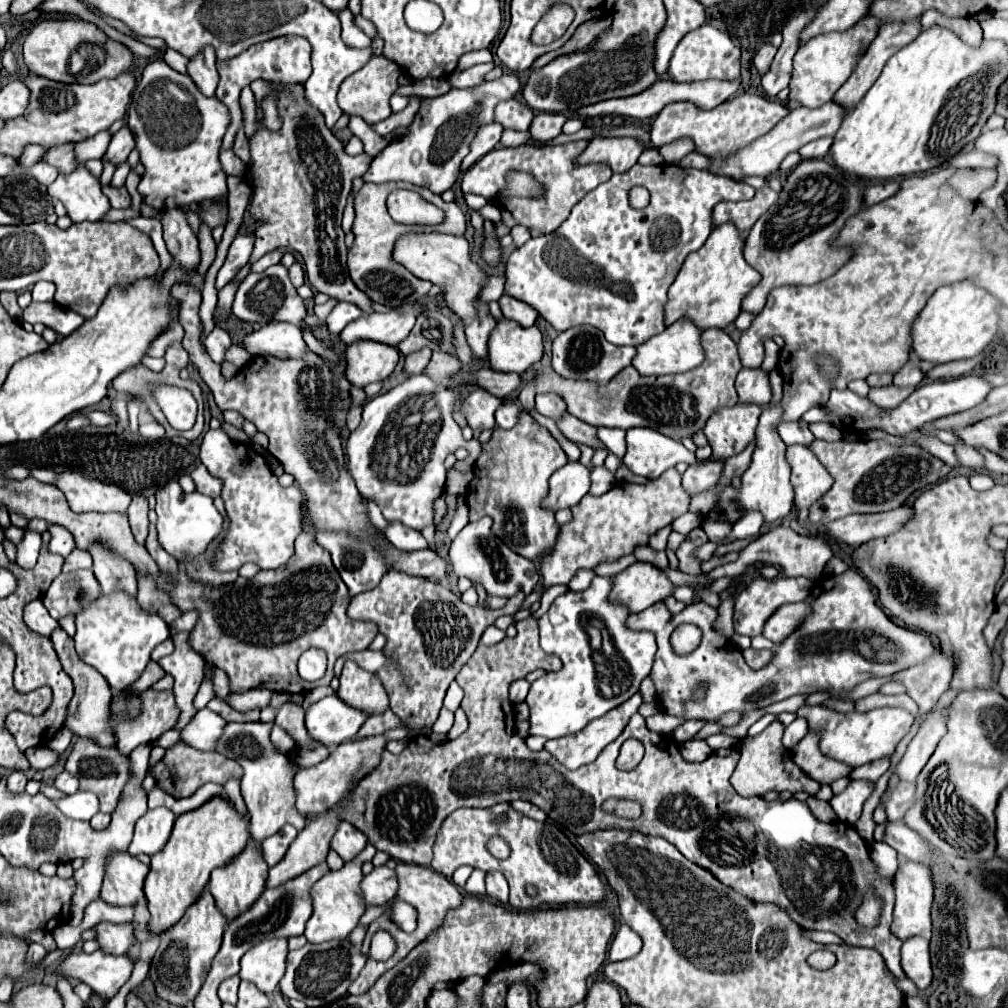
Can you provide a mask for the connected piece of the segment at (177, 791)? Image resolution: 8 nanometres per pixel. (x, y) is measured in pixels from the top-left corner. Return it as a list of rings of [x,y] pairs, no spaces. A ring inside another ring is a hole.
[[[184,741],[172,745],[166,749],[166,755],[164,759],[152,769],[154,773],[154,779],[156,779],[156,785],[162,785],[162,789],[174,797],[190,797],[192,793],[196,793],[198,787],[202,787],[204,783],[218,783],[218,785],[224,785],[230,777],[236,777],[240,779],[242,777],[242,767],[228,759],[228,757],[222,757],[220,753],[214,753],[214,751],[200,751],[200,749],[194,749],[190,745],[186,745]]]

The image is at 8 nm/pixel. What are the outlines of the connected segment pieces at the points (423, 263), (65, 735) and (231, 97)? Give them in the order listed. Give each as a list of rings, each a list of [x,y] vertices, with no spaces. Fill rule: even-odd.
[[[422,233],[422,235],[404,235],[394,249],[394,259],[402,263],[410,273],[420,279],[426,279],[442,289],[444,303],[460,317],[464,324],[477,318],[478,295],[488,279],[484,269],[476,265],[470,257],[470,247],[464,237],[442,235],[442,233]]]
[[[60,729],[58,733],[54,736],[52,741],[50,741],[47,746],[58,754],[63,753],[72,741],[72,733],[70,733],[70,729]]]
[[[294,35],[276,37],[276,39],[270,39],[266,43],[260,43],[256,47],[246,49],[238,57],[232,57],[228,61],[218,61],[216,67],[218,67],[218,75],[220,75],[216,95],[220,97],[222,103],[228,105],[230,115],[232,115],[232,123],[230,123],[226,135],[224,135],[222,149],[232,149],[234,137],[236,137],[238,129],[242,127],[241,107],[239,104],[240,91],[246,85],[250,85],[252,81],[256,81],[256,79],[268,81],[274,87],[306,83],[306,79],[310,77],[310,71],[312,71],[312,67],[310,67],[310,43],[304,37],[294,37]]]

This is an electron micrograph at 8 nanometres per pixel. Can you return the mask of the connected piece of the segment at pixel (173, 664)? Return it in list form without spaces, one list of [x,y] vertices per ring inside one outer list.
[[[190,631],[176,633],[172,637],[174,641],[172,655],[166,655],[158,661],[160,667],[174,677],[173,693],[176,704],[180,708],[180,717],[174,725],[176,731],[182,731],[197,712],[193,706],[193,698],[203,680],[204,661],[188,645],[188,639],[190,639]]]

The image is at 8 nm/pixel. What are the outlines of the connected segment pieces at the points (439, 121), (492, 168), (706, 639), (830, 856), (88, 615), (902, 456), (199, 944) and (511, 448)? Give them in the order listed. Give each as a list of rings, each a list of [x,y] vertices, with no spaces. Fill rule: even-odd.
[[[502,75],[496,81],[488,81],[474,89],[452,89],[442,97],[426,99],[422,109],[414,117],[410,131],[394,139],[380,155],[374,157],[370,169],[364,173],[364,181],[410,181],[420,187],[428,187],[432,193],[448,191],[460,173],[460,163],[468,153],[468,145],[474,139],[478,125],[494,121],[494,105],[504,99],[512,99],[522,89],[516,75]]]
[[[570,141],[564,145],[554,145],[554,147],[504,147],[504,149],[494,149],[490,155],[484,155],[478,163],[474,163],[462,177],[462,191],[464,193],[476,193],[486,197],[492,203],[498,203],[502,209],[502,223],[508,227],[514,225],[524,225],[530,229],[532,237],[540,237],[544,233],[556,231],[562,221],[570,215],[570,209],[592,189],[596,189],[600,183],[608,181],[612,177],[612,171],[608,165],[582,165],[578,167],[574,163],[574,157],[586,149],[588,141]],[[508,171],[528,171],[532,173],[544,187],[546,193],[540,199],[516,199],[516,197],[502,197],[504,189],[504,177]]]
[[[848,569],[842,575],[826,575],[812,587],[806,601],[812,607],[810,617],[806,617],[802,625],[798,625],[776,647],[774,659],[758,671],[750,669],[742,659],[742,653],[728,645],[722,633],[714,631],[712,623],[716,621],[716,609],[702,601],[686,607],[678,615],[668,611],[664,603],[654,603],[650,609],[630,615],[630,627],[650,629],[658,637],[658,653],[650,677],[656,685],[656,697],[662,709],[670,715],[686,719],[714,721],[722,713],[744,713],[750,709],[768,707],[792,695],[828,691],[838,697],[870,677],[892,675],[910,667],[910,663],[922,663],[934,653],[928,635],[898,627],[890,621],[890,617],[876,605],[872,585],[856,569]],[[682,623],[692,623],[702,631],[702,641],[690,655],[676,655],[670,645],[672,631]],[[698,681],[708,683],[706,697],[700,703],[692,701]]]
[[[528,617],[528,619],[524,619],[524,621],[518,621],[518,623],[516,623],[516,629],[518,629],[518,635],[512,637],[512,639],[506,637],[506,639],[502,639],[500,643],[496,643],[496,645],[492,645],[492,647],[478,647],[476,653],[470,657],[468,665],[464,665],[462,671],[460,671],[458,677],[456,677],[456,683],[462,685],[462,689],[464,689],[464,693],[466,693],[466,695],[464,695],[464,701],[462,701],[462,709],[466,711],[466,717],[468,717],[468,723],[470,723],[468,729],[466,729],[458,739],[444,741],[444,743],[432,743],[428,737],[424,737],[424,735],[416,735],[416,737],[406,745],[406,749],[404,749],[400,755],[392,755],[390,751],[384,751],[384,755],[382,755],[382,763],[378,765],[378,769],[374,769],[372,775],[366,775],[366,777],[358,783],[358,787],[356,787],[356,795],[352,793],[350,799],[346,801],[346,805],[342,805],[342,809],[338,809],[338,815],[340,815],[344,821],[348,821],[348,823],[352,823],[354,827],[358,827],[358,829],[368,837],[368,841],[370,841],[372,845],[376,845],[378,851],[386,851],[386,853],[392,855],[394,859],[400,859],[400,861],[406,861],[406,863],[418,863],[418,865],[428,865],[428,863],[430,863],[430,857],[432,857],[432,845],[434,845],[434,841],[436,841],[436,833],[438,833],[442,821],[444,821],[452,811],[456,811],[456,809],[460,809],[460,807],[468,807],[468,805],[470,805],[470,807],[492,807],[492,805],[496,805],[496,803],[510,803],[510,801],[514,801],[514,799],[524,799],[524,801],[530,801],[530,803],[538,805],[540,809],[546,811],[546,815],[548,815],[550,819],[558,821],[560,825],[564,825],[568,831],[572,831],[572,833],[576,833],[576,835],[592,833],[592,831],[598,831],[598,829],[624,829],[624,831],[640,831],[640,833],[644,833],[644,835],[660,835],[660,837],[666,839],[668,843],[676,845],[676,849],[678,849],[686,859],[690,859],[690,861],[694,861],[696,865],[708,869],[710,873],[714,873],[714,877],[718,877],[724,885],[730,885],[732,889],[738,889],[742,895],[746,895],[746,897],[750,897],[750,899],[754,899],[754,901],[776,903],[780,909],[786,909],[786,911],[790,913],[790,917],[796,919],[804,929],[832,931],[832,933],[840,935],[848,945],[876,949],[876,951],[884,957],[888,969],[890,969],[896,977],[906,977],[906,975],[902,973],[902,967],[900,967],[900,945],[902,945],[902,941],[890,933],[892,907],[894,907],[894,885],[892,885],[892,881],[876,879],[876,873],[874,873],[876,867],[874,867],[874,863],[872,863],[872,859],[870,859],[870,853],[868,853],[868,847],[866,847],[864,839],[854,831],[852,825],[846,825],[846,823],[842,823],[842,821],[836,821],[836,823],[820,823],[820,821],[816,821],[816,818],[806,803],[794,799],[794,797],[784,799],[784,801],[782,801],[782,799],[766,801],[766,799],[762,799],[762,797],[752,797],[752,799],[744,799],[744,797],[740,797],[740,795],[734,791],[734,787],[730,785],[730,781],[728,781],[728,779],[730,779],[730,773],[734,771],[734,767],[736,767],[736,763],[738,763],[738,759],[740,759],[740,751],[738,751],[738,747],[728,747],[728,749],[714,751],[714,753],[712,753],[706,761],[702,761],[702,763],[688,763],[688,761],[682,759],[680,749],[678,749],[678,743],[668,743],[668,737],[662,737],[662,735],[658,735],[658,733],[652,733],[652,731],[646,727],[644,717],[636,713],[636,715],[630,717],[630,721],[628,721],[626,729],[622,731],[622,735],[610,743],[610,745],[608,745],[608,747],[598,755],[596,761],[592,761],[592,763],[588,763],[588,765],[582,765],[582,767],[578,767],[576,771],[566,769],[564,765],[560,765],[558,761],[554,761],[554,757],[550,757],[550,753],[546,753],[546,751],[538,751],[538,753],[530,751],[530,749],[526,747],[524,739],[518,737],[516,731],[514,731],[514,721],[512,720],[514,713],[510,711],[510,709],[512,709],[512,707],[510,707],[512,703],[508,701],[508,687],[510,687],[510,683],[512,683],[514,679],[524,679],[526,675],[534,671],[534,669],[543,668],[547,672],[559,671],[562,668],[562,661],[559,657],[542,651],[540,643],[538,643],[538,623],[536,623],[532,617]],[[628,737],[642,739],[642,743],[644,743],[644,747],[646,747],[646,755],[644,755],[644,759],[640,761],[640,765],[638,765],[636,769],[632,769],[632,771],[618,771],[614,763],[616,763],[621,745],[626,739],[628,739]],[[604,797],[632,797],[632,799],[638,799],[638,801],[642,803],[642,807],[644,807],[644,813],[642,813],[640,821],[618,821],[616,817],[606,817],[606,815],[602,813],[602,809],[600,809]],[[724,818],[730,821],[730,825],[732,825],[732,829],[734,829],[736,833],[724,833]],[[784,849],[788,849],[788,857],[782,855]],[[868,889],[878,889],[878,893],[882,895],[882,899],[886,899],[886,905],[884,905],[884,911],[882,911],[880,925],[874,927],[874,929],[866,929],[866,927],[858,925],[856,919],[854,919],[854,909],[862,903],[862,895],[864,895],[864,891],[868,891]]]
[[[116,589],[112,595],[100,595],[94,603],[82,607],[76,615],[76,627],[74,641],[80,659],[102,673],[116,691],[132,685],[148,665],[152,649],[170,637],[168,623],[160,615],[144,611],[140,603],[122,589]]]
[[[816,439],[810,449],[834,477],[834,487],[810,507],[812,523],[836,521],[850,513],[880,513],[896,509],[904,505],[912,493],[942,481],[952,469],[918,445],[896,447],[886,441],[826,443]]]
[[[206,889],[200,899],[184,913],[184,917],[166,933],[160,935],[160,947],[150,965],[150,979],[154,983],[156,995],[176,1007],[186,1007],[192,1003],[212,967],[212,959],[216,957],[222,945],[226,919],[214,905],[214,897]]]
[[[520,413],[516,427],[506,429],[506,431],[494,429],[490,441],[486,445],[482,445],[482,455],[474,465],[474,479],[470,481],[468,495],[466,495],[466,503],[470,509],[470,521],[482,519],[484,515],[492,517],[492,521],[494,521],[492,533],[496,537],[500,537],[510,549],[514,549],[518,555],[522,555],[526,559],[536,559],[544,551],[550,551],[556,543],[558,525],[554,521],[554,513],[544,511],[540,507],[540,501],[542,501],[542,497],[546,497],[550,475],[566,463],[568,463],[568,457],[562,451],[562,447],[556,443],[556,439],[550,435],[550,431],[540,427],[528,413]]]

